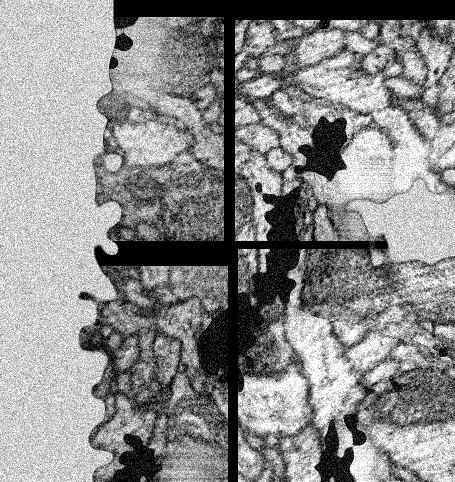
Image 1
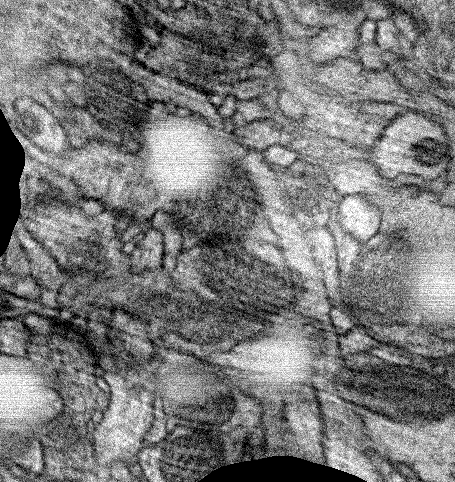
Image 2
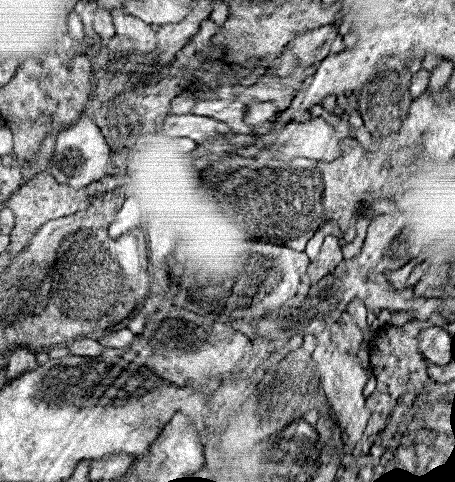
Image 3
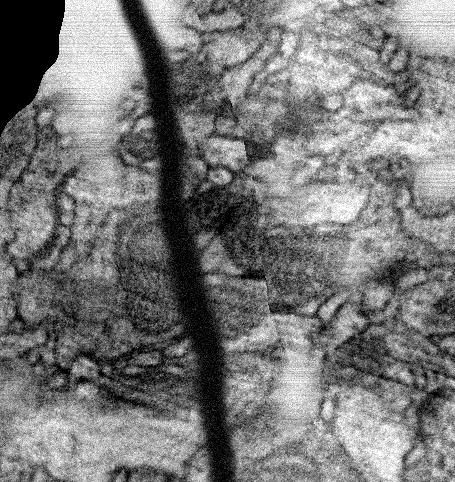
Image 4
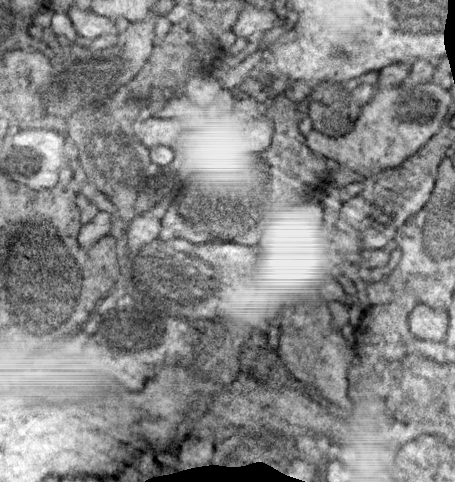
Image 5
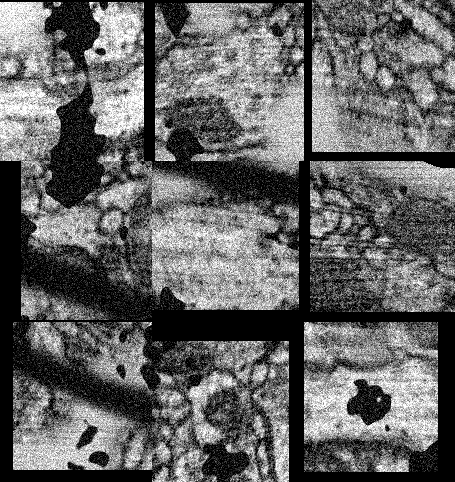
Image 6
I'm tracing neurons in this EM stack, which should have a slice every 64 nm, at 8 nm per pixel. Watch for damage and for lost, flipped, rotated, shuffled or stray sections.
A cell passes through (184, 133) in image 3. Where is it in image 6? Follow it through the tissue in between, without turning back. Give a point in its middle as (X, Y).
(126, 195)

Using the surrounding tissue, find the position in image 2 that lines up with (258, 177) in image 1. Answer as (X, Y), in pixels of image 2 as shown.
(256, 172)

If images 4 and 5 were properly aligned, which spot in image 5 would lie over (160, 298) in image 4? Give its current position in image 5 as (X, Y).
(45, 299)

